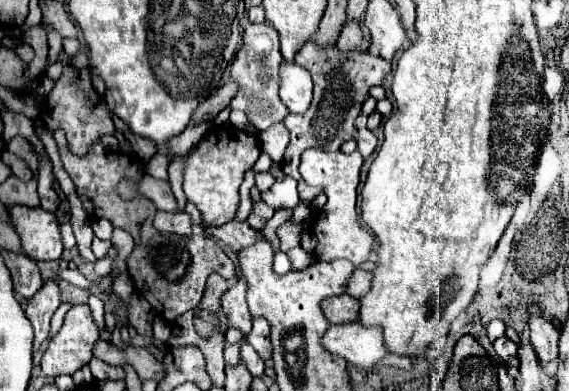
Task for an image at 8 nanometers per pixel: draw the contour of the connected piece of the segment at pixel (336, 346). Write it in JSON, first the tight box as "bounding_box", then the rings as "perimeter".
{"bounding_box":[322,322,388,368],"perimeter":[[[358,322],[330,326],[322,336],[322,344],[326,352],[360,368],[372,368],[388,354],[382,340],[382,328],[364,328]]]}

